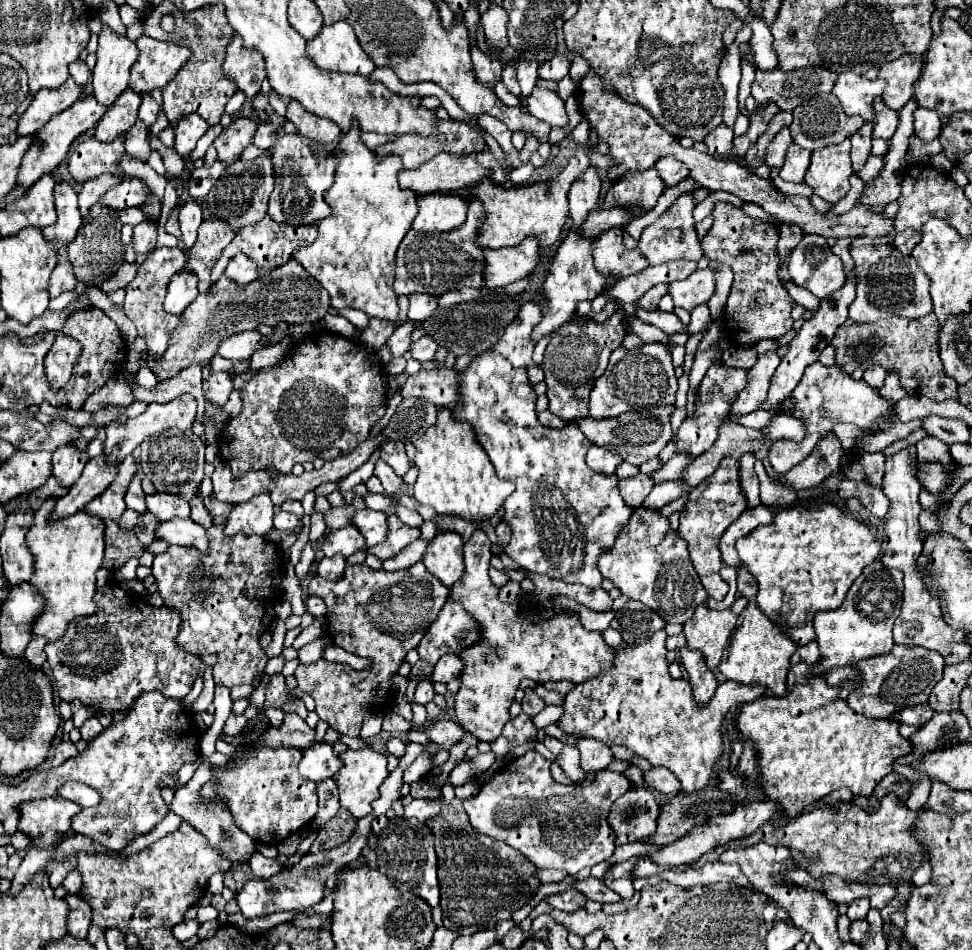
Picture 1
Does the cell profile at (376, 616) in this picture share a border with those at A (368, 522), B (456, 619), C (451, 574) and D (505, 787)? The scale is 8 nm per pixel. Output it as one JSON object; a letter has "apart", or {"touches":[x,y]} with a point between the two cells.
{"A":"apart","B":{"touches":[431,623]},"C":{"touches":[434,575]},"D":"apart"}

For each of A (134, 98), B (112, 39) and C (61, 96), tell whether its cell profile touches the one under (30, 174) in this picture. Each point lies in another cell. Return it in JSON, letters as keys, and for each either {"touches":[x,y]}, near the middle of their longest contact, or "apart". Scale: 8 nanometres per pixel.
{"A":{"touches":[100,117]},"B":{"touches":[99,101]},"C":{"touches":[60,113]}}

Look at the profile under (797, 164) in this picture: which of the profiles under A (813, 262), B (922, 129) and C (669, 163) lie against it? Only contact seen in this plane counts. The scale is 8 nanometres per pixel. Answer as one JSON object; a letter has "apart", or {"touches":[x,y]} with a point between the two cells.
{"A":"apart","B":"apart","C":"apart"}

